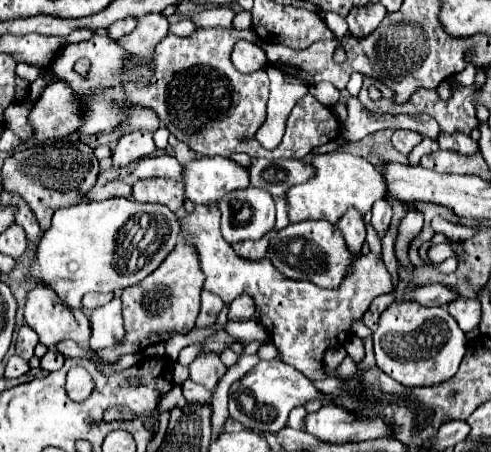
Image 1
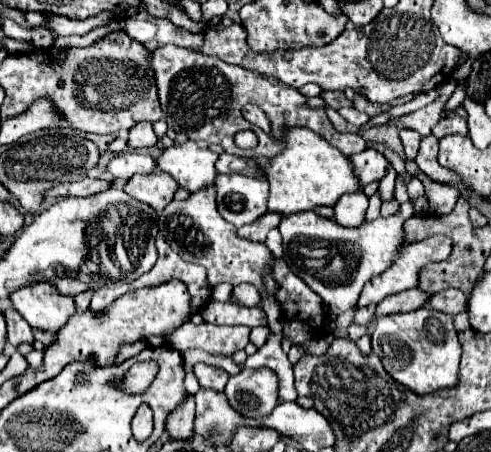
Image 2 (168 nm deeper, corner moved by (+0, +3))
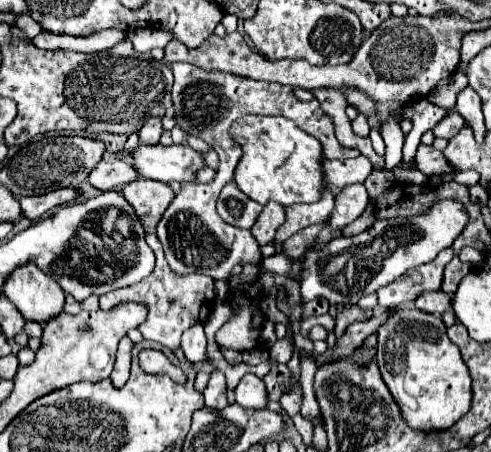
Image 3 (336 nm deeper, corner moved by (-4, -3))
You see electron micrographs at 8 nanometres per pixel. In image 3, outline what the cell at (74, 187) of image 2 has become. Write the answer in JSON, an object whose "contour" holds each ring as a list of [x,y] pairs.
{"contour":[[[57,189],[57,191],[45,193],[45,195],[37,195],[37,197],[21,197],[21,199],[19,199],[21,215],[27,217],[27,219],[31,219],[31,221],[37,221],[37,219],[41,219],[47,211],[51,211],[53,207],[71,203],[71,201],[77,199],[77,197],[79,197],[79,195],[77,195],[75,189]]]}

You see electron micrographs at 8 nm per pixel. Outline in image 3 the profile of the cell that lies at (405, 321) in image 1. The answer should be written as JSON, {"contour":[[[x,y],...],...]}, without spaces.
{"contour":[[[403,307],[389,309],[387,321],[377,331],[377,365],[385,385],[389,387],[395,403],[399,405],[405,425],[409,425],[411,429],[423,433],[445,431],[453,427],[465,415],[465,411],[471,409],[473,393],[471,393],[469,371],[461,359],[457,345],[453,345],[451,339],[447,337],[445,323],[435,315],[429,315],[419,309],[403,309]]]}

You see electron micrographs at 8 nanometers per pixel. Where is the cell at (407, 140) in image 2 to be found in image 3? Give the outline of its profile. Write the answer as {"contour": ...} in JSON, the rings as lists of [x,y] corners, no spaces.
{"contour":[[[419,145],[417,149],[417,167],[425,175],[435,175],[435,173],[455,173],[451,163],[445,159],[445,155],[431,145]]]}

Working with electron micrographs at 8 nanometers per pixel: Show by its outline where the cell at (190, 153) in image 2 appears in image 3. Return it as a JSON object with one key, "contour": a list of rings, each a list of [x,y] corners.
{"contour":[[[137,145],[131,157],[139,177],[163,183],[195,181],[197,169],[203,167],[201,155],[187,145]]]}

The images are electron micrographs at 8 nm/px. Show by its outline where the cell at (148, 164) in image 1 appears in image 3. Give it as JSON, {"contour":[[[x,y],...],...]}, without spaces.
{"contour":[[[115,159],[115,161],[99,161],[93,171],[89,173],[89,185],[99,191],[109,191],[115,187],[123,187],[137,179],[137,171],[133,171],[133,165]]]}

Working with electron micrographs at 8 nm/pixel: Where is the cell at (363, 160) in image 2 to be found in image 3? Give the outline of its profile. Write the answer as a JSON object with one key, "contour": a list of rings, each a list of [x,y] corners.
{"contour":[[[363,155],[355,157],[355,159],[345,159],[345,161],[329,161],[323,159],[323,179],[327,185],[331,187],[339,187],[343,189],[345,185],[353,185],[353,183],[363,183],[367,179],[367,175],[373,171],[371,161]]]}

